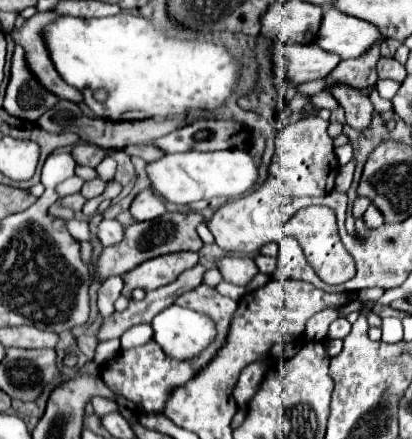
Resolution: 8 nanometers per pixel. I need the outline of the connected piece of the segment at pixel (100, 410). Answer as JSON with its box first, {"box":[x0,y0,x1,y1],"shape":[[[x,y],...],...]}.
{"box":[91,396,117,418],"shape":[[[95,396],[95,398],[91,398],[91,402],[93,402],[95,414],[97,414],[99,418],[103,418],[103,414],[111,414],[111,410],[117,410],[117,404],[115,404],[113,400],[107,400],[107,398]]]}

